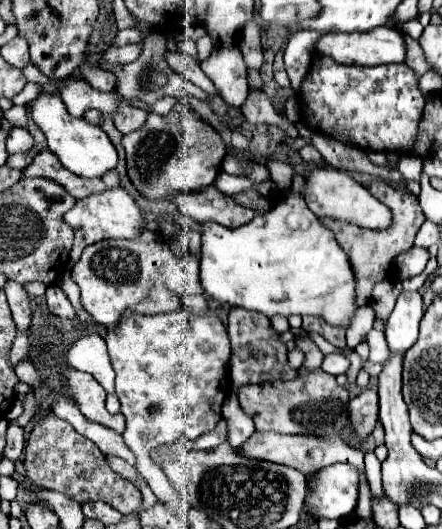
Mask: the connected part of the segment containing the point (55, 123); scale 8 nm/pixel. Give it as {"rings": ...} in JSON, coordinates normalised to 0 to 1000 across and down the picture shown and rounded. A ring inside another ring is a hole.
{"rings":[[[90,178],[72,193],[68,219],[90,238],[90,246],[104,253],[113,287],[131,295],[131,302],[140,306],[140,314],[149,321],[158,321],[186,336],[231,336],[240,325],[262,318],[267,291],[262,291],[262,280],[253,276],[249,261],[235,253],[235,246],[226,238],[204,238],[186,223],[163,223],[136,181]]]}

